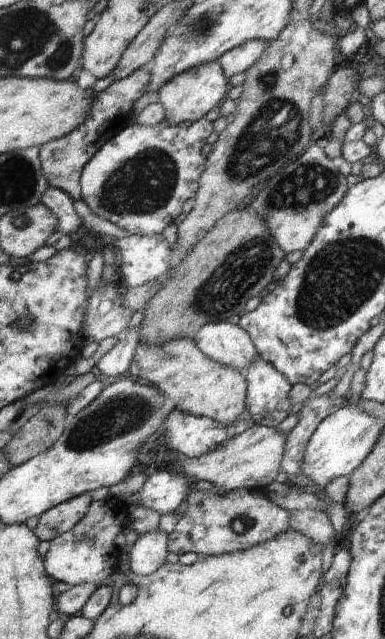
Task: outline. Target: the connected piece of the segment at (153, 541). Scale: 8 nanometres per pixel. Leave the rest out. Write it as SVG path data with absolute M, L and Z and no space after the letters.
M159 529L139 535L129 552L130 568L133 572L148 576L161 569L169 555L170 535Z

